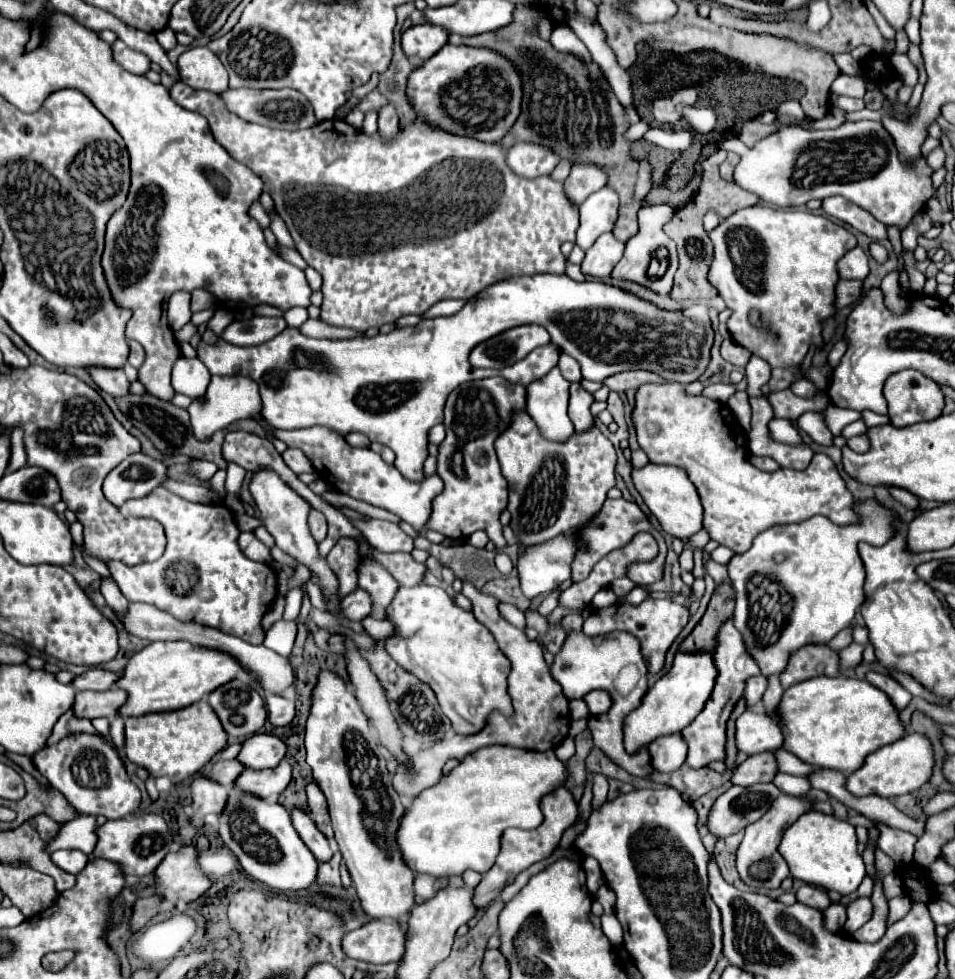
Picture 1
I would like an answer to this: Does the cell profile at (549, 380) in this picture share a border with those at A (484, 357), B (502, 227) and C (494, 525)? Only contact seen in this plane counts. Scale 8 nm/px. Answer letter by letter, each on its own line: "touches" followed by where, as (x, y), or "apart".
A: apart
B: apart
C: touches (525, 397)

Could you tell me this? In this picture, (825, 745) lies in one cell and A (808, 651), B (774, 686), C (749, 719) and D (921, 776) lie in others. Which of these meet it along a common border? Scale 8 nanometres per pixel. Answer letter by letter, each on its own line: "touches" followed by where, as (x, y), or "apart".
A: touches (811, 677)
B: touches (778, 705)
C: touches (782, 733)
D: touches (875, 750)

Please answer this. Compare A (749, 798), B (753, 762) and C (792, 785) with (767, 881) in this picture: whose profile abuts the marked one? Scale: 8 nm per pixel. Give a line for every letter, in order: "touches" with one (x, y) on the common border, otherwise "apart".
A: touches (765, 812)
B: apart
C: touches (793, 795)

